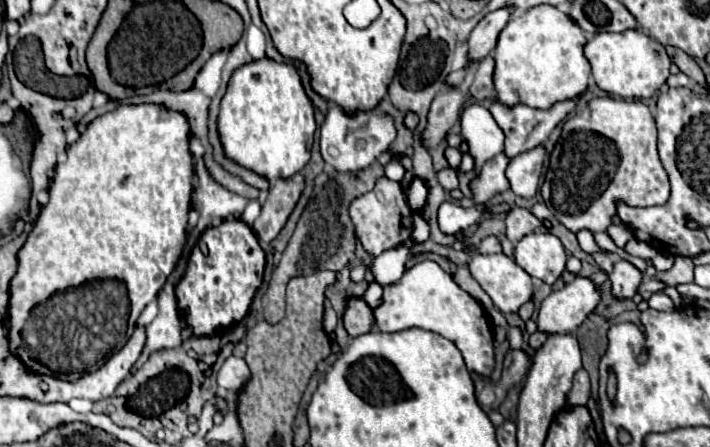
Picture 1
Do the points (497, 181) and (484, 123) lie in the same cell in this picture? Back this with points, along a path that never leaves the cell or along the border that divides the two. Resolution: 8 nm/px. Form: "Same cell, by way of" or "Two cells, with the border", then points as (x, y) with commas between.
Two cells, with the border (482, 167), (484, 166), (484, 163), (486, 161), (489, 161), (490, 159), (492, 159), (492, 157), (497, 157), (500, 153), (504, 152)

